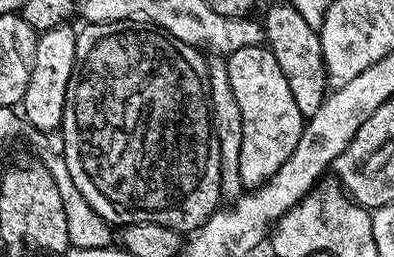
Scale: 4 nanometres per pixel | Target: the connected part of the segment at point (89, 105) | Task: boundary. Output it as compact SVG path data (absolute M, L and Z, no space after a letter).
M116 21L115 23L99 23L98 25L86 24L77 34L77 42L75 43L75 67L73 68L73 74L69 80L69 86L67 87L67 95L65 96L65 110L63 111L63 119L61 120L61 127L59 130L59 147L69 147L69 145L77 145L73 151L79 149L83 161L85 161L85 167L87 171L91 173L91 177L95 179L95 183L105 191L105 193L82 193L83 199L87 201L91 208L93 208L97 214L99 214L102 220L109 223L113 227L124 227L127 225L134 225L135 223L159 223L163 227L171 227L176 229L178 233L182 235L192 234L194 231L201 228L205 224L205 220L217 212L219 206L222 204L221 200L221 188L219 187L219 147L217 142L213 139L213 117L209 113L209 80L207 79L207 65L206 54L200 49L196 49L194 45L188 45L183 43L183 39L175 39L169 33L164 33L161 29L156 29L153 25L147 23L135 23L134 21Z

